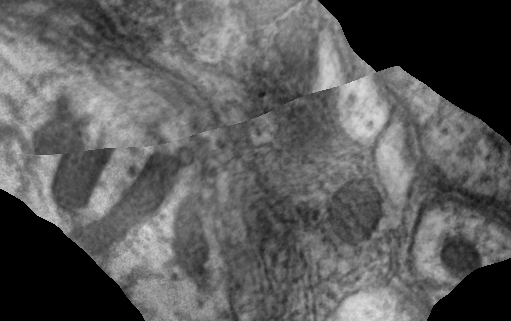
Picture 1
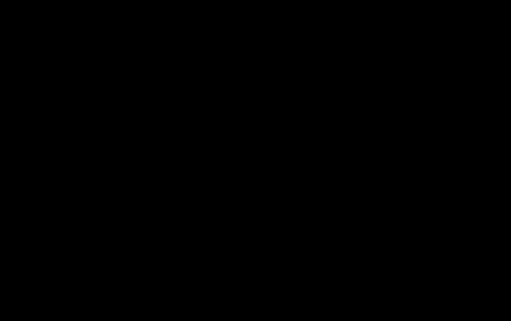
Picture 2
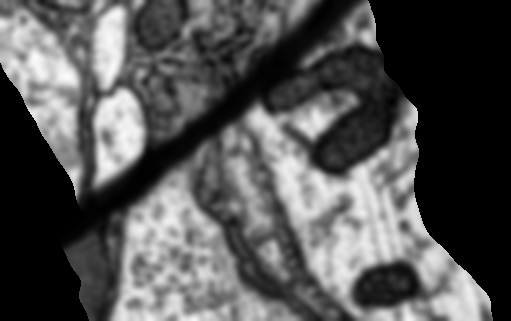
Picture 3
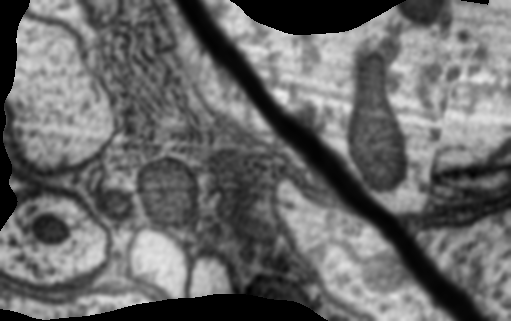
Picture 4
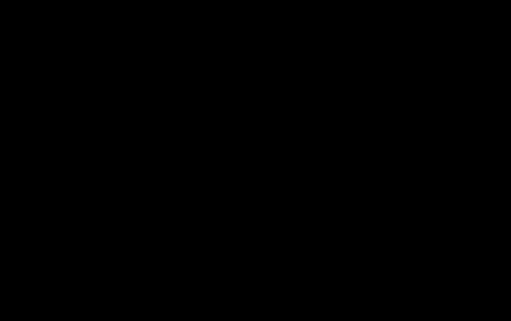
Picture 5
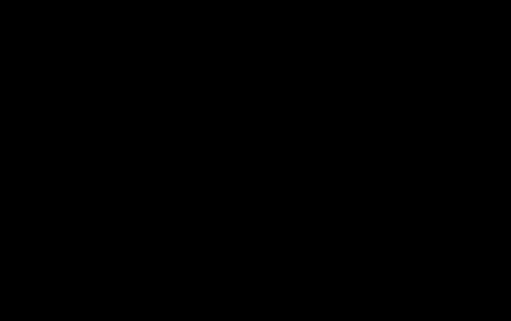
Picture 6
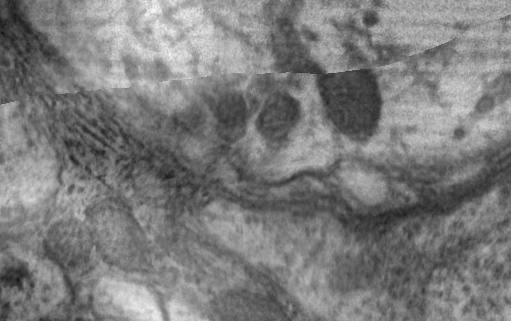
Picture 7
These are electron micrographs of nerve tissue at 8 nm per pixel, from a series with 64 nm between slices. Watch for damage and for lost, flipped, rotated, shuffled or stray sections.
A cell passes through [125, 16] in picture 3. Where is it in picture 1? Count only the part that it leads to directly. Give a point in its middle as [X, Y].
[396, 168]

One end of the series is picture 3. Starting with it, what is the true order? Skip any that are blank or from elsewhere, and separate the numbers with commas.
3, 1, 4, 7

